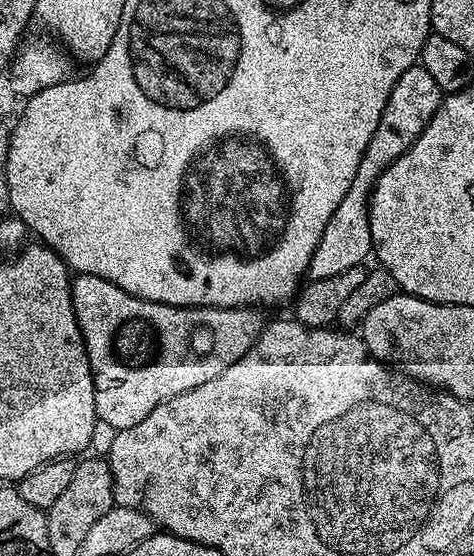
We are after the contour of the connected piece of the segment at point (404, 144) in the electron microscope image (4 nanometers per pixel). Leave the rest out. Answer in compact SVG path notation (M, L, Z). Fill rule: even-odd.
M415 64L396 80L388 100L384 104L384 112L380 112L380 124L376 124L376 132L372 132L372 140L368 140L368 148L364 148L364 156L360 156L360 168L356 168L356 176L352 176L352 188L344 192L344 200L340 200L336 212L328 220L324 228L324 236L320 236L320 244L312 252L312 260L308 271L311 279L324 276L337 276L348 268L363 265L372 254L372 232L370 231L370 193L379 176L393 164L397 158L404 156L412 144L424 132L428 120L436 112L443 100L443 92L428 76L421 64Z

